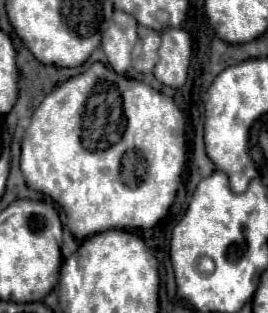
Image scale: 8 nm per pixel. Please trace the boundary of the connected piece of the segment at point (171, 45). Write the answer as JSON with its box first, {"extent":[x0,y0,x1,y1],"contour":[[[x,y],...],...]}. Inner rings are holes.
{"extent":[154,29,192,87],"contour":[[[164,29],[160,59],[154,67],[154,75],[160,83],[170,87],[182,87],[188,75],[192,55],[192,41],[184,29]]]}

